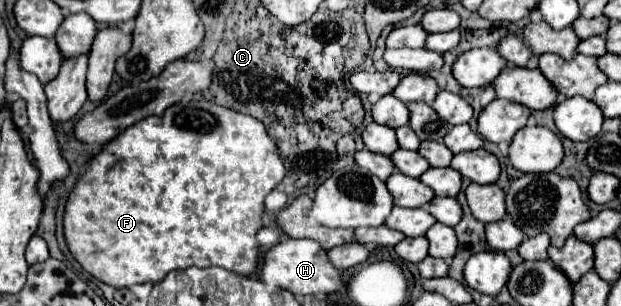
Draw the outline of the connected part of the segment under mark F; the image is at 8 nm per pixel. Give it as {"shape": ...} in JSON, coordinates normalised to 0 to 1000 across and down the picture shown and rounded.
{"shape":[[[301,317],[291,337],[282,337],[269,350],[269,363],[256,382],[230,389],[230,402],[217,402],[217,415],[208,415],[205,428],[192,435],[185,454],[179,454],[153,513],[147,513],[137,565],[124,585],[101,696],[101,768],[108,788],[108,807],[114,833],[130,859],[130,873],[147,892],[153,912],[179,931],[179,938],[211,938],[217,925],[256,925],[272,886],[282,879],[301,879],[301,873],[337,873],[349,866],[366,886],[401,899],[411,886],[414,866],[414,788],[411,761],[424,742],[420,696],[427,690],[427,644],[446,611],[446,598],[456,585],[459,546],[456,526],[446,507],[446,480],[436,461],[436,448],[427,428],[427,408],[417,402],[417,389],[391,369],[378,369],[366,350],[353,350],[346,337],[337,337],[324,317]]]}

